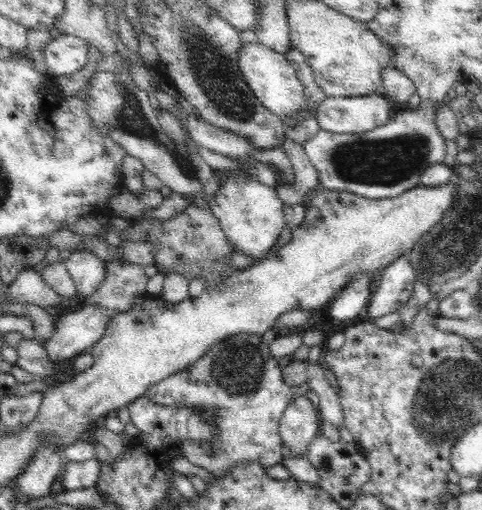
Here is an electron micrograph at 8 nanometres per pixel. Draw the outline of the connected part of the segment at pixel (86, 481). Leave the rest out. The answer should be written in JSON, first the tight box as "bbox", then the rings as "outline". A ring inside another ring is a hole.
{"bbox":[61,458,101,491],"outline":[[[97,458],[90,459],[88,461],[65,461],[64,469],[61,474],[64,475],[64,479],[62,479],[62,490],[65,491],[74,491],[74,489],[88,489],[88,487],[96,486],[98,482],[100,473],[101,473],[101,463]]]}

